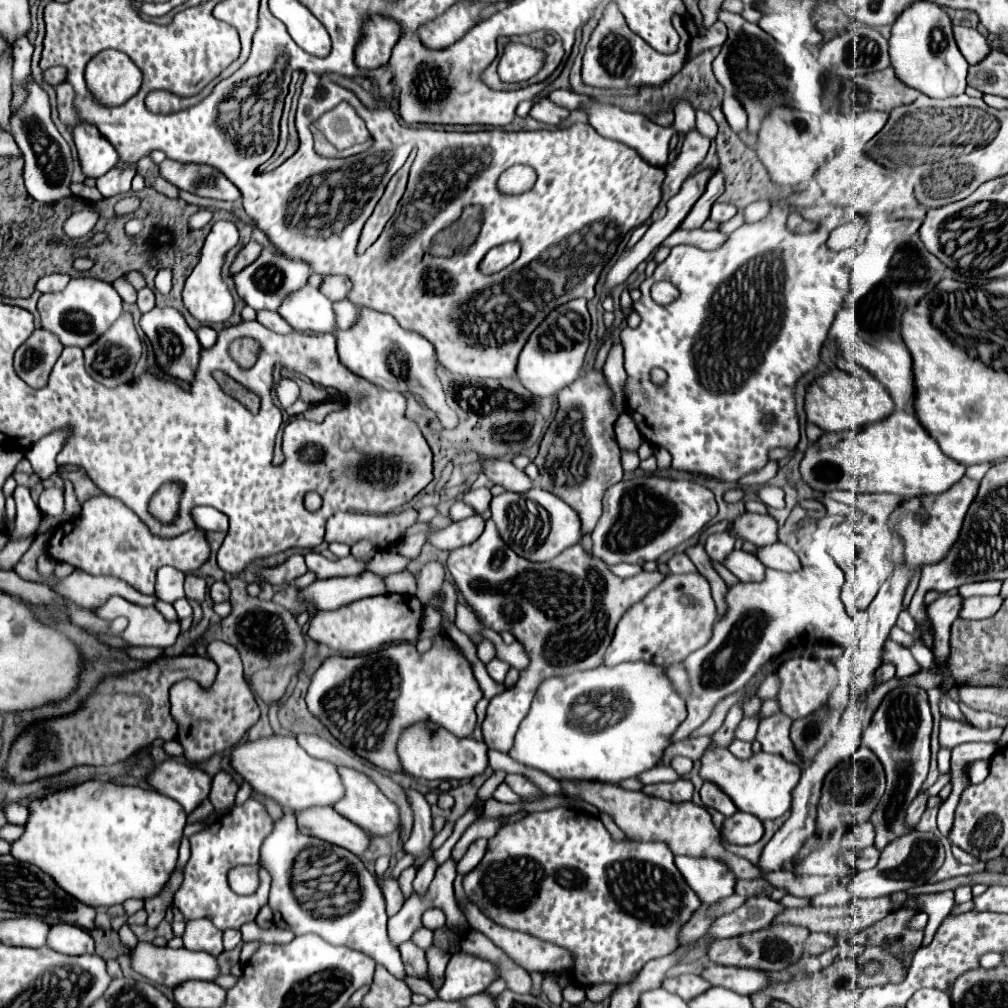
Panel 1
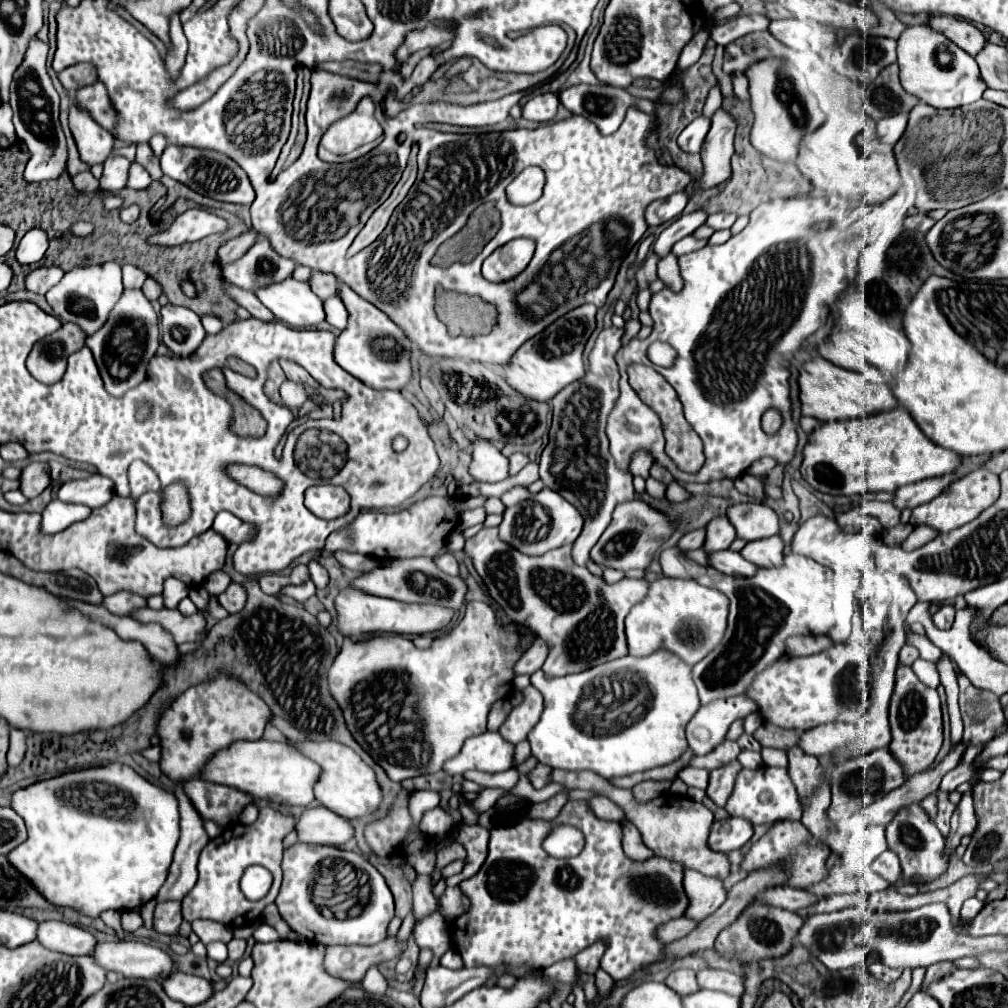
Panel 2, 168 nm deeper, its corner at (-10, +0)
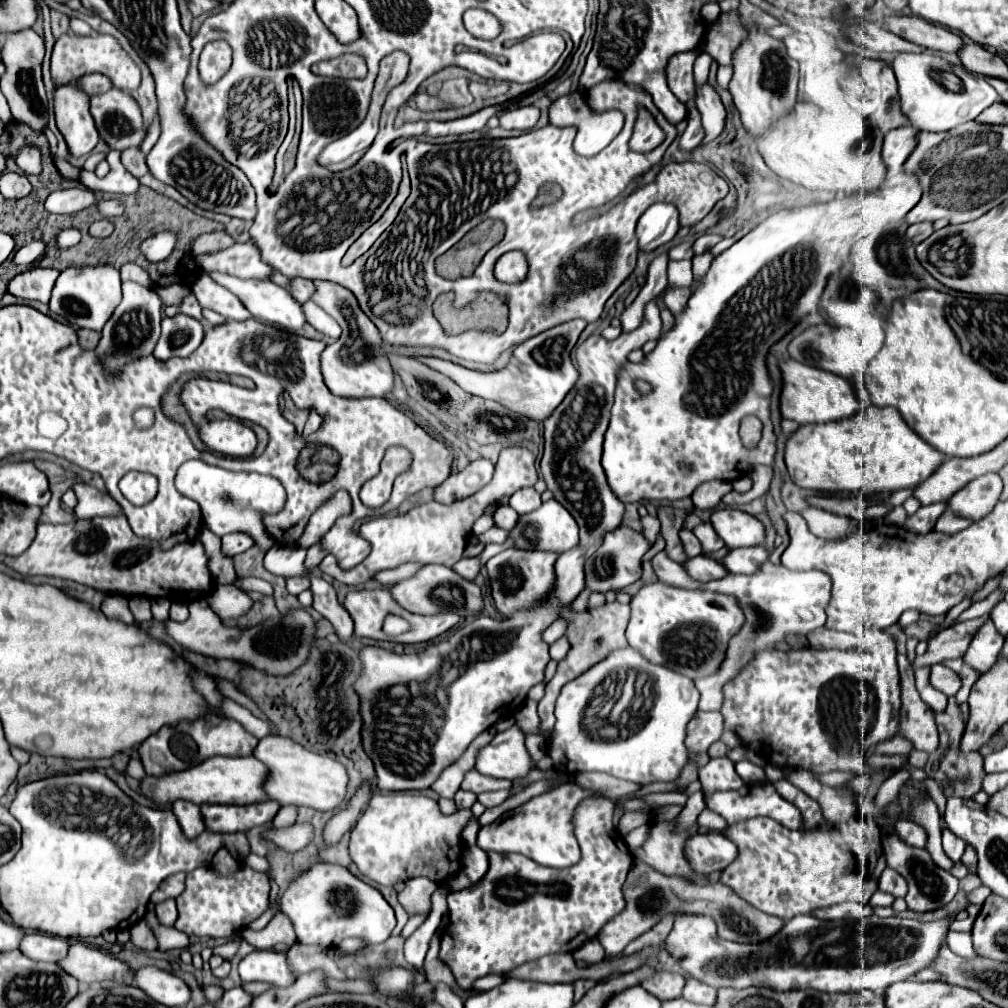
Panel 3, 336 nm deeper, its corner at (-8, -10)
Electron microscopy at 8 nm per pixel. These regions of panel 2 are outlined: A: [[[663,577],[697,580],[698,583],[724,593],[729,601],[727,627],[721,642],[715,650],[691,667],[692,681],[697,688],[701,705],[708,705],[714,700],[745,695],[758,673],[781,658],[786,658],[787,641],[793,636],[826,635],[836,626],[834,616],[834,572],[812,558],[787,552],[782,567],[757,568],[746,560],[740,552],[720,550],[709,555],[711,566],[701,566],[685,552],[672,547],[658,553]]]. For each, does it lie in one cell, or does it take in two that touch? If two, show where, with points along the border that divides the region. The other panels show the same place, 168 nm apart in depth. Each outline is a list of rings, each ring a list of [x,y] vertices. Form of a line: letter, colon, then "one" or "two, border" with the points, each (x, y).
A: two, border (711, 566), (723, 573), (736, 576), (750, 576), (758, 569)

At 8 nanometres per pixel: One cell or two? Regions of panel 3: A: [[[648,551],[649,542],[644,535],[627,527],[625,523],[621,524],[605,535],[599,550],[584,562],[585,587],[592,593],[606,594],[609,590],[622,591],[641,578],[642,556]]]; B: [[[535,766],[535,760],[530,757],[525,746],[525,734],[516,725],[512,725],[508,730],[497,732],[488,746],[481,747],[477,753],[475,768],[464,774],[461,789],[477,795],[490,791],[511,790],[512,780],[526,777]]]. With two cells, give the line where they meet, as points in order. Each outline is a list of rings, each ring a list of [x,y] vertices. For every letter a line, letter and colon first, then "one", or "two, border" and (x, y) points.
A: one
B: two, border (475, 766), (485, 775), (505, 778), (511, 781)

